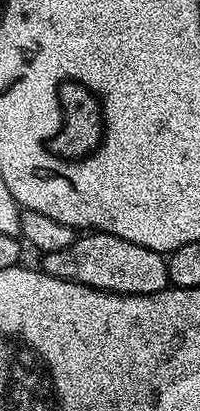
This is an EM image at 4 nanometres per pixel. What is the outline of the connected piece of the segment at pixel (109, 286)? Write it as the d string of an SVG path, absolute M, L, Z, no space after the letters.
M107 231L82 233L68 249L42 255L41 270L52 277L67 279L97 291L109 291L111 295L151 295L166 290L170 283L167 256L161 251L144 249L124 237L109 235Z

